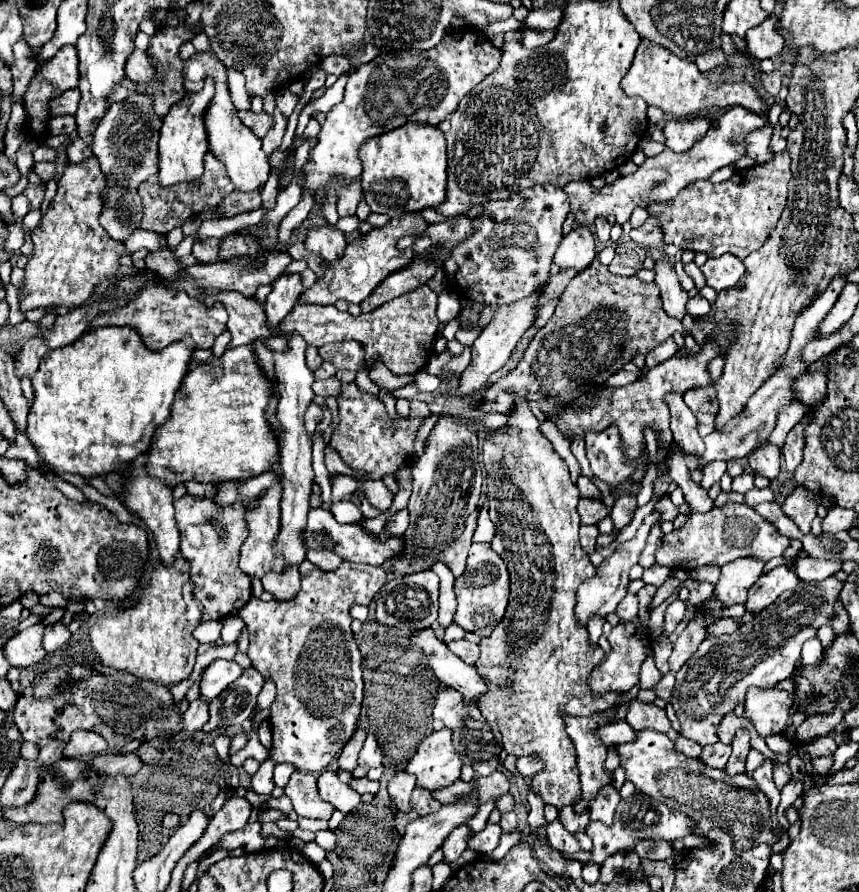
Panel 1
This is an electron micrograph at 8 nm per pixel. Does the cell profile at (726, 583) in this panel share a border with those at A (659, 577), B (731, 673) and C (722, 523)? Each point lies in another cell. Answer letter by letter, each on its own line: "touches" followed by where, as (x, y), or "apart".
A: apart
B: apart
C: touches (745, 556)

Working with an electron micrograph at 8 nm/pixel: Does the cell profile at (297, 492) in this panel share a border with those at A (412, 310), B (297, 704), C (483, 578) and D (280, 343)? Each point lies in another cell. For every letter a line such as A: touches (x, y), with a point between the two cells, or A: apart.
A: touches (300, 335)
B: touches (294, 596)
C: apart
D: touches (287, 344)

